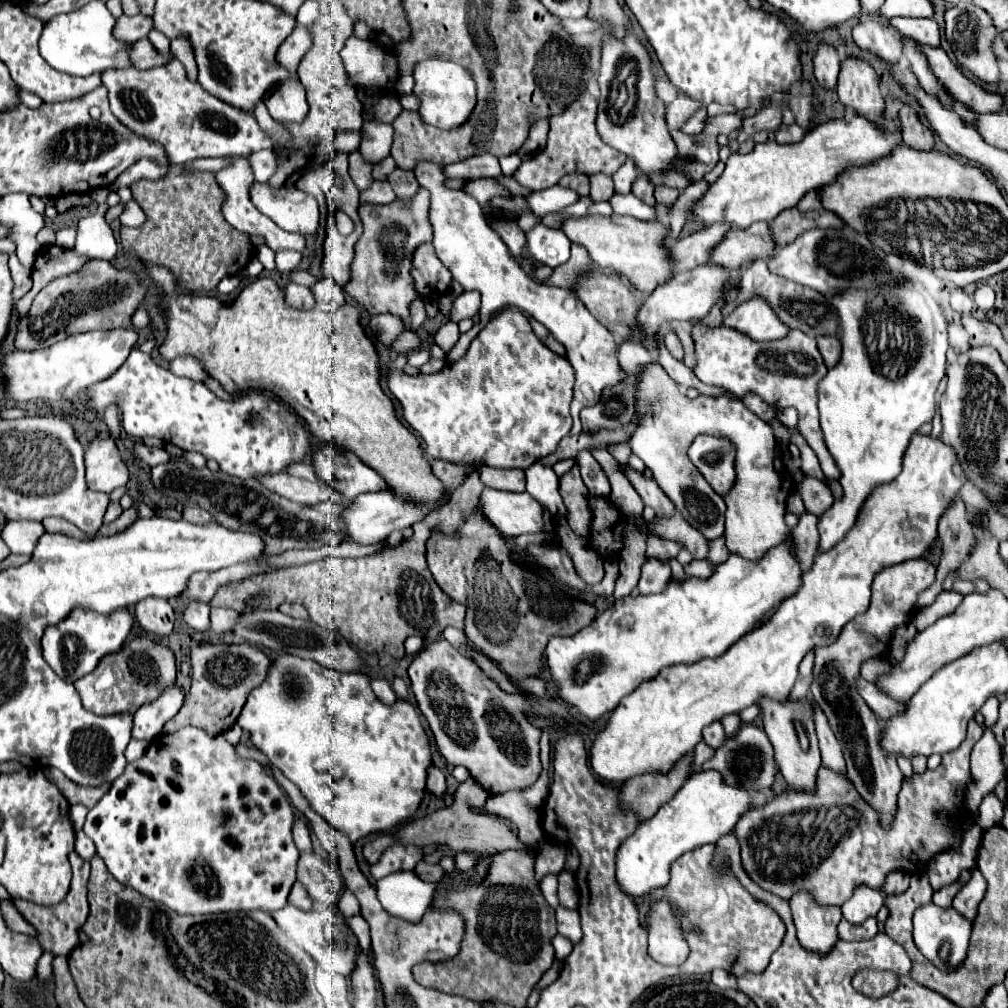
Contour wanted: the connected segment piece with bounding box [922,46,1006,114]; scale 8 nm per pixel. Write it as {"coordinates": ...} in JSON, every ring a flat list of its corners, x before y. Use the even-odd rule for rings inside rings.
{"coordinates":[[922,46,922,50,926,52,930,66,934,68,934,74,942,80,942,84,946,84,946,88,952,92,954,98,962,100,966,106,974,108,980,114,990,114,990,112,1000,112,1006,108,1004,104,1004,96,996,94,996,92,986,92,984,88,980,88,976,82,972,82,970,78,966,78,958,66,952,64,952,60,948,58,948,54,944,52,944,48,930,48,930,46]]}

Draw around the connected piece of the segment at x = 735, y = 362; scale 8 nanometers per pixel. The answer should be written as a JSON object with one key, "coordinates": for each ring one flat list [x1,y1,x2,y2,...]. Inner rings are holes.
{"coordinates":[[692,322,692,340,694,340,694,354,696,354,696,366,694,374,710,386,718,386,724,390,730,390,738,398,742,398,748,392,760,394,768,404,776,408,794,406,798,410,798,432,804,436,808,446,816,452,822,472,828,478,838,480,838,468,822,440,822,430,818,422,818,384,826,376,828,368,824,364,824,358,818,350,818,344,812,336,792,330,782,340,770,340,770,342,756,342,750,338,742,338,732,342,732,328,728,326,716,326,716,328,704,328,698,322],[786,354,798,354,800,362,810,364,810,374,792,374,788,372]]}

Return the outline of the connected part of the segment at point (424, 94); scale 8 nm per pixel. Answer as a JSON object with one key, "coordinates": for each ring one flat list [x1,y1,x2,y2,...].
{"coordinates":[[438,58,422,60,414,68,414,96,420,102,420,116,426,124,432,124,436,128,456,128,458,124,466,122,466,116,470,116,474,108,474,96,476,96,476,84,472,76,454,62,444,62]]}

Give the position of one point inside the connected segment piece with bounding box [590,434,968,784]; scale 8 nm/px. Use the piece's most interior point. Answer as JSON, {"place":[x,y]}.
{"place":[662,719]}

